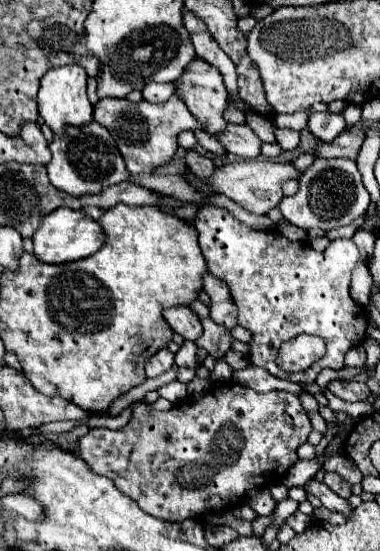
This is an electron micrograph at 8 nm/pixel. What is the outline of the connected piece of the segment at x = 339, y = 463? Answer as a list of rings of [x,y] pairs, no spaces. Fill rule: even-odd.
[[[329,456],[329,458],[325,460],[323,468],[325,468],[327,472],[329,472],[329,470],[337,472],[341,478],[347,478],[347,482],[349,482],[351,486],[355,486],[355,484],[359,484],[359,482],[363,480],[363,474],[357,470],[357,466],[355,466],[347,456]]]

